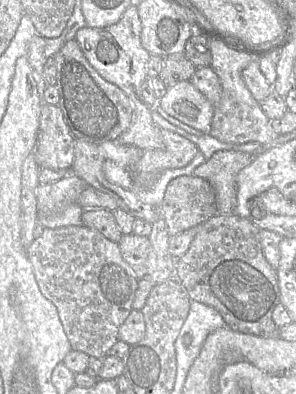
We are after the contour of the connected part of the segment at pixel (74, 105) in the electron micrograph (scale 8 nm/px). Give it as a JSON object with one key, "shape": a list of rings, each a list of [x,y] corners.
{"shape":[[[76,39],[68,41],[53,56],[57,66],[58,106],[74,138],[95,145],[117,141],[132,121],[132,107],[124,91],[99,75],[86,59]]]}

